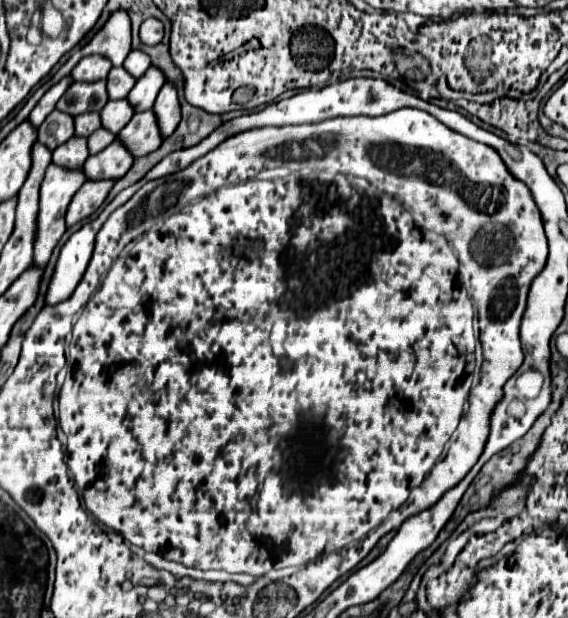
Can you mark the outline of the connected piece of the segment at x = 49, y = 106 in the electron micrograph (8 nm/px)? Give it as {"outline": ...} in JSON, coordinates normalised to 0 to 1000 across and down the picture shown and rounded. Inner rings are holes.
{"outline":[[[114,123],[107,133],[100,133],[93,142],[86,142],[86,149],[65,165],[65,172],[58,175],[58,181],[55,181],[55,188],[51,188],[51,197],[55,197],[58,207],[69,207],[72,197],[97,178],[100,162],[114,152],[114,146],[125,139],[125,133],[129,133],[129,129],[125,129],[121,123]]]}

